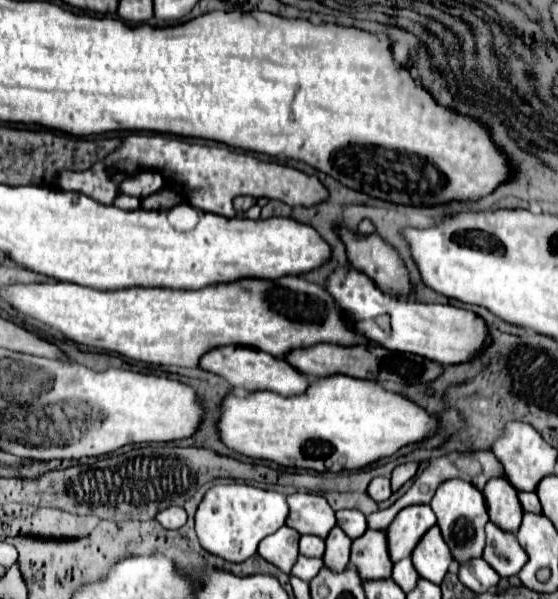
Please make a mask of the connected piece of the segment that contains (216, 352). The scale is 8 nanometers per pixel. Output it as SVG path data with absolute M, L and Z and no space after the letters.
M218 346L210 348L200 358L200 368L220 374L228 378L228 384L232 388L244 388L244 390L272 390L282 396L296 396L306 390L308 380L290 364L286 364L284 358L274 358L268 352L246 348L246 346Z

